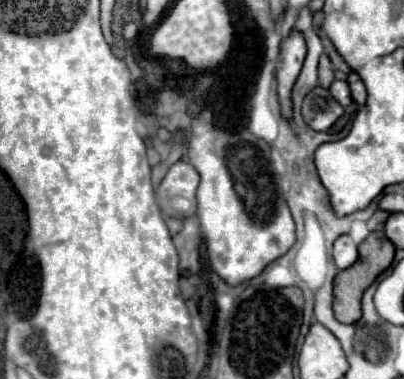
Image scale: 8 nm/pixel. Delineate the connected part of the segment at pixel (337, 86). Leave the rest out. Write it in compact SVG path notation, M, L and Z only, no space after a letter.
M342 80L332 82L332 86L330 86L330 94L334 94L334 98L338 98L338 102L340 102L342 106L348 106L348 104L352 102L348 82L342 82Z

